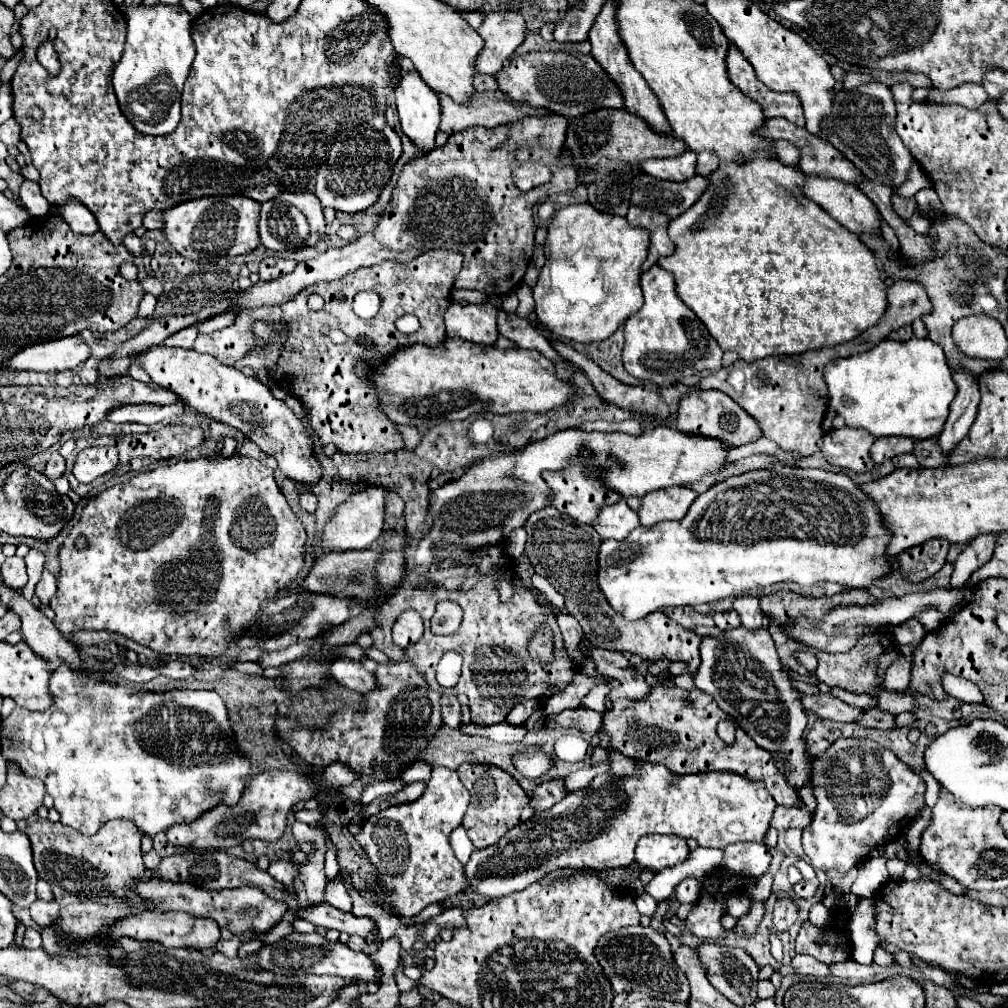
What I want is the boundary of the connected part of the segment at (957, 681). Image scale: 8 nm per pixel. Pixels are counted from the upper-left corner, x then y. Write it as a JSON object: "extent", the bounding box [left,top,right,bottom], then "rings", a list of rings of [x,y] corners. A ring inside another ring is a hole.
{"extent":[943,676,983,704],"rings":[[[945,676],[943,688],[947,690],[949,696],[953,696],[953,698],[957,698],[961,702],[983,704],[981,690],[973,682],[969,682],[969,680],[963,680],[963,678],[957,678],[957,676]]]}

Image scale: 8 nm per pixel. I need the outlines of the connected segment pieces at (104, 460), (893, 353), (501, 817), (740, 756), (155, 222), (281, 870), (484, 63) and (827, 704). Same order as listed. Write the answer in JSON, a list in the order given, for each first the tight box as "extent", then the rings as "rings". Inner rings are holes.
[{"extent":[73,446,119,482],"rings":[[[99,446],[99,448],[87,448],[79,452],[73,474],[79,482],[93,482],[95,478],[111,472],[119,462],[117,448],[111,446]]]},{"extent":[825,338,957,440],"rings":[[[911,338],[907,342],[881,340],[869,352],[841,358],[825,368],[825,382],[829,386],[829,406],[845,418],[847,426],[869,430],[873,436],[907,436],[913,440],[929,440],[941,434],[949,416],[949,404],[957,396],[957,384],[951,378],[945,354],[939,344],[929,338]]]},{"extent":[457,762,529,848],"rings":[[[465,762],[461,764],[457,774],[471,796],[471,804],[463,816],[463,826],[467,830],[467,836],[471,838],[475,848],[493,846],[509,828],[519,824],[521,810],[525,804],[529,804],[529,796],[521,790],[521,786],[515,782],[515,778],[509,772],[497,766],[481,766]]]},{"extent":[603,688,803,806],"rings":[[[653,688],[653,696],[643,700],[641,704],[629,704],[629,700],[619,700],[611,710],[605,710],[603,716],[603,732],[611,736],[613,750],[637,758],[649,760],[653,764],[665,764],[669,770],[677,774],[699,774],[699,772],[735,772],[749,780],[765,782],[769,794],[781,806],[799,806],[803,800],[797,790],[789,788],[785,778],[775,766],[775,760],[763,748],[757,748],[749,736],[737,726],[735,742],[725,744],[715,728],[717,722],[729,718],[717,704],[713,704],[711,696],[705,692],[685,692],[681,688]]]},{"extent":[142,210,165,230],"rings":[[[152,210],[145,214],[142,226],[146,230],[163,229],[165,226],[163,212]]]},{"extent":[269,860,299,896],"rings":[[[277,860],[277,862],[271,862],[269,872],[271,872],[271,876],[273,876],[275,880],[279,880],[279,882],[291,892],[291,896],[295,896],[295,886],[293,886],[293,882],[295,882],[295,878],[299,876],[299,864],[289,862],[289,860]]]},{"extent":[473,12,525,74],"rings":[[[499,12],[487,14],[483,24],[477,28],[477,34],[485,44],[473,62],[473,68],[481,74],[495,74],[523,42],[525,20],[517,12],[503,12],[501,18]]]},{"extent":[803,694,863,724],"rings":[[[833,694],[803,696],[803,704],[805,704],[807,710],[815,712],[819,718],[837,720],[837,722],[843,722],[843,724],[855,724],[863,714],[863,708],[849,706]]]}]

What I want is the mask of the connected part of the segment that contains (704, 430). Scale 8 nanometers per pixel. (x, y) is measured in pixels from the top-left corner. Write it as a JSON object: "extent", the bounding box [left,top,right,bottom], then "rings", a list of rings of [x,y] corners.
{"extent":[675,392,763,448],"rings":[[[693,392],[693,396],[683,396],[679,404],[679,414],[675,418],[675,428],[691,436],[705,436],[723,442],[729,448],[737,448],[749,442],[755,442],[763,436],[757,420],[749,416],[741,406],[737,406],[723,392]]]}

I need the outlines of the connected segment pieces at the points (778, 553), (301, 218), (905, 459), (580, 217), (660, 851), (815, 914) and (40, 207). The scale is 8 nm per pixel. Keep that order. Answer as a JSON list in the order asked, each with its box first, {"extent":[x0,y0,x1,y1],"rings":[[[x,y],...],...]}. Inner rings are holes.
[{"extent":[597,466,895,620],"rings":[[[773,466],[769,470],[755,470],[745,472],[741,476],[733,476],[729,480],[719,482],[705,494],[697,496],[697,500],[691,504],[687,516],[679,522],[661,522],[651,528],[639,526],[635,528],[625,540],[603,540],[599,548],[599,570],[597,570],[597,584],[599,590],[605,594],[607,602],[615,612],[625,616],[627,620],[641,620],[651,612],[669,608],[669,606],[697,606],[697,604],[711,604],[715,600],[745,594],[755,588],[765,588],[777,582],[797,582],[801,586],[813,586],[815,582],[829,580],[829,582],[841,582],[855,588],[867,588],[873,580],[885,576],[895,568],[889,560],[885,560],[885,548],[889,544],[891,536],[889,530],[881,524],[881,514],[877,512],[877,506],[861,492],[861,488],[847,478],[843,472],[827,472],[827,470],[803,470],[803,468],[789,468],[789,466]]]},{"extent":[259,192,325,252],"rings":[[[281,192],[275,200],[261,204],[261,220],[259,220],[259,238],[261,244],[275,252],[297,250],[305,246],[317,244],[325,236],[325,220],[321,202],[309,192]],[[307,226],[307,228],[305,228]],[[267,238],[267,240],[265,240]]]},{"extent":[893,454,919,468],"rings":[[[901,454],[901,456],[895,456],[893,464],[895,464],[897,468],[919,468],[919,462],[917,462],[917,458],[915,458],[913,454]]]},{"extent":[533,202,649,342],"rings":[[[589,202],[565,206],[557,210],[548,226],[545,240],[547,262],[539,274],[533,288],[535,312],[539,322],[543,322],[553,334],[569,342],[601,342],[609,338],[631,314],[643,306],[641,292],[641,264],[647,258],[649,232],[645,228],[635,228],[623,216],[611,216],[597,212]]]},{"extent":[635,834,689,868],"rings":[[[649,834],[637,842],[635,860],[645,868],[663,868],[687,860],[689,846],[685,838]]]},{"extent":[811,902,833,928],"rings":[[[819,902],[819,904],[815,904],[815,910],[811,910],[811,924],[813,926],[819,926],[819,928],[825,928],[827,924],[829,924],[829,920],[831,920],[833,916],[831,916],[831,912]]]},{"extent":[19,180,51,216],"rings":[[[25,180],[19,190],[19,196],[25,202],[25,208],[29,208],[31,216],[47,216],[51,212],[51,204],[43,198],[37,182]]]}]

